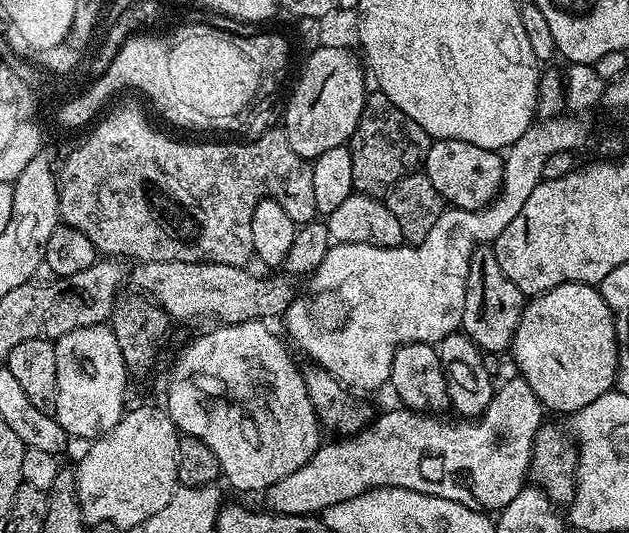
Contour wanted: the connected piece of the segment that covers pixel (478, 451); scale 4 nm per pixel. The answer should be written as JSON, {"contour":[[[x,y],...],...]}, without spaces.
{"contour":[[[519,375],[509,381],[499,382],[493,392],[484,414],[475,419],[455,419],[443,421],[440,415],[431,412],[416,412],[405,407],[397,407],[380,418],[369,420],[359,433],[341,436],[341,441],[321,444],[305,465],[298,465],[282,479],[272,482],[267,489],[267,508],[284,517],[307,517],[323,514],[325,509],[334,507],[346,499],[354,499],[368,489],[382,487],[402,487],[410,491],[425,493],[431,497],[441,497],[462,503],[471,509],[499,511],[505,509],[526,488],[532,467],[534,435],[545,420],[546,410],[540,404],[538,395],[530,391],[530,383]]]}

